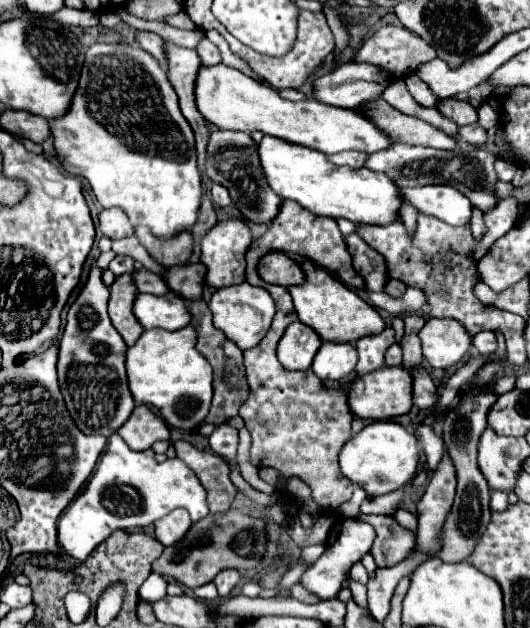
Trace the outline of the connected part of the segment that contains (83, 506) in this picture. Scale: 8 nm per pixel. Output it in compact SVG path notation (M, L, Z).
M114 433L108 439L108 445L100 455L100 461L86 487L58 519L60 549L68 557L84 561L90 551L100 545L112 531L148 527L178 507L188 509L192 521L200 521L208 515L206 491L198 477L180 459L166 459L164 463L156 463L154 451L128 449L122 437Z

